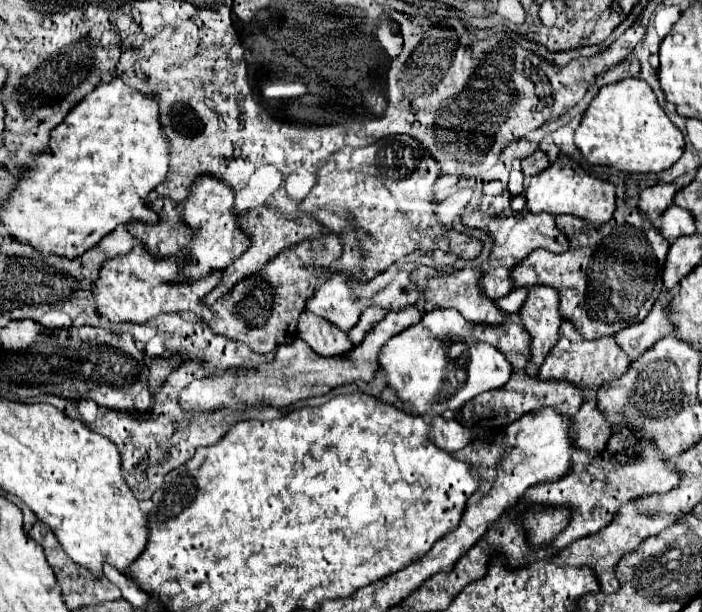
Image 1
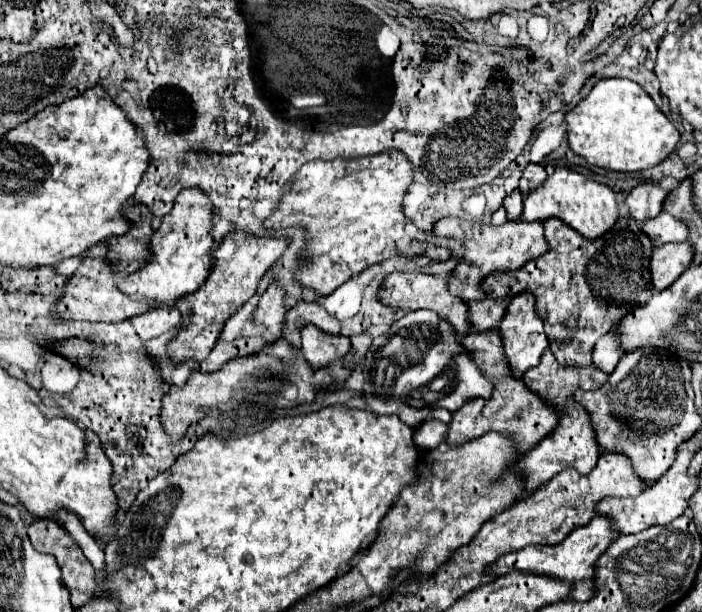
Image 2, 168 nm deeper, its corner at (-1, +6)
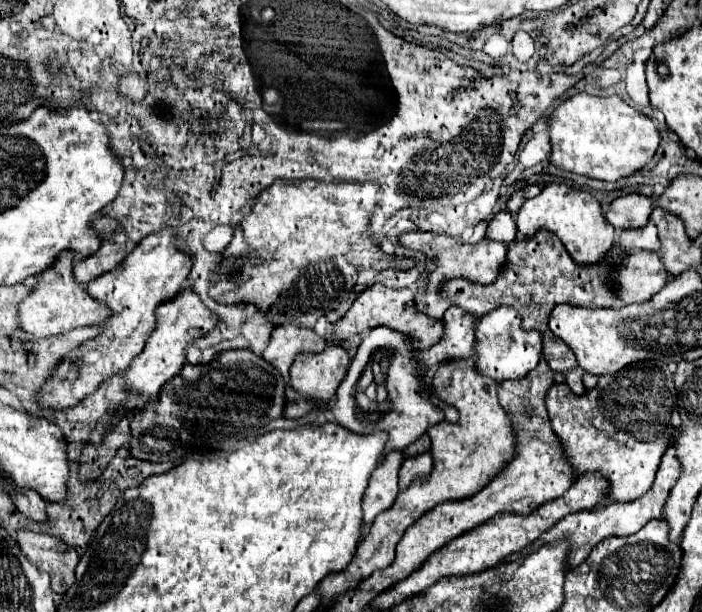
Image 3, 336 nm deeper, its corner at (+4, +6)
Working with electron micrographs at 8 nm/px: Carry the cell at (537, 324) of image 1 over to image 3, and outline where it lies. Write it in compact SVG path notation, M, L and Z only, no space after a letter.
M509 305L493 309L483 319L479 319L475 325L475 337L477 337L475 365L481 373L485 373L487 377L491 377L495 381L525 377L531 369L537 367L537 363L543 355L543 337L539 335L539 331L535 331L535 329L525 331L521 327L521 315L515 313L515 309Z

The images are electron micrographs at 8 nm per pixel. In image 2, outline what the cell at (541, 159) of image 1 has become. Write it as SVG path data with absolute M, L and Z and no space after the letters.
M530 163L526 169L524 169L524 173L522 173L522 179L520 179L520 191L526 195L526 193L530 193L532 189L538 189L544 181L546 181L547 172L544 171L544 167L542 165L538 165L538 163Z

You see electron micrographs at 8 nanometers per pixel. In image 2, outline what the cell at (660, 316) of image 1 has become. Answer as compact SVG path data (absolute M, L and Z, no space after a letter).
M606 333L604 337L600 337L594 345L594 353L592 353L592 363L596 369L604 371L604 373L612 373L614 367L618 365L620 357L622 357L622 349L618 345L618 335L616 333Z

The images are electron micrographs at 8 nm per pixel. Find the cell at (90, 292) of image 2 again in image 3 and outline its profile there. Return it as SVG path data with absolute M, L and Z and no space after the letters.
M67 251L67 253L61 253L59 261L55 261L51 269L43 271L31 297L23 299L19 305L19 317L21 317L23 331L27 331L33 337L49 337L57 333L67 333L75 327L103 323L105 319L111 317L111 309L99 299L91 297L89 291L75 279L73 265L75 265L75 253Z

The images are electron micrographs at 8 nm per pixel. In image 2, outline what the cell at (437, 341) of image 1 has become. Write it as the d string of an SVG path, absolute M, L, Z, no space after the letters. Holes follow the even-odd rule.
M412 311L412 313L406 313L404 317L400 317L398 321L394 321L384 337L378 337L372 341L372 345L366 353L366 363L364 363L362 373L366 377L366 385L362 387L362 397L366 401L366 409L376 415L396 415L396 417L400 417L400 421L404 421L412 429L422 425L428 419L430 411L436 407L444 407L454 413L472 397L490 397L490 393L492 393L492 383L482 375L478 365L472 361L472 357L462 349L452 325L442 321L432 311ZM412 327L426 327L426 331L428 331L426 349L428 351L422 355L420 363L408 365L402 373L394 375L390 389L386 389L388 395L382 393L384 385L380 385L378 393L376 393L370 371L374 369L376 363L380 363L380 345L384 341L390 341L390 337L394 337L396 333L400 333L404 329L412 329Z

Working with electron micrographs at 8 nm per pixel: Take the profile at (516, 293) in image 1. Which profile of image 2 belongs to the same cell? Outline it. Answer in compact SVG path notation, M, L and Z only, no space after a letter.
M480 299L480 301L468 301L468 313L474 331L490 331L496 329L500 319L504 317L506 305L496 299Z

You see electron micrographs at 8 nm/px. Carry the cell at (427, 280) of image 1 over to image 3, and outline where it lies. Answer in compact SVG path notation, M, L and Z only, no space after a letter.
M375 283L375 285L371 285L371 287L367 287L365 291L359 293L355 303L347 311L347 315L337 323L335 337L347 339L349 335L355 335L355 333L361 333L365 329L379 327L379 325L385 325L385 327L397 329L401 333L413 335L413 339L415 339L413 347L419 349L419 351L425 351L425 349L433 347L443 337L443 321L427 317L425 313L421 313L415 307L413 291L411 289L391 289L391 287L385 287L383 283Z

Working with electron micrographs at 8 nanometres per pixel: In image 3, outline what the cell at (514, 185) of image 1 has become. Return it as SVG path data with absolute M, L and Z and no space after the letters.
M499 211L495 217L489 221L487 237L495 241L513 241L517 239L517 225L513 221L513 215L509 211Z

